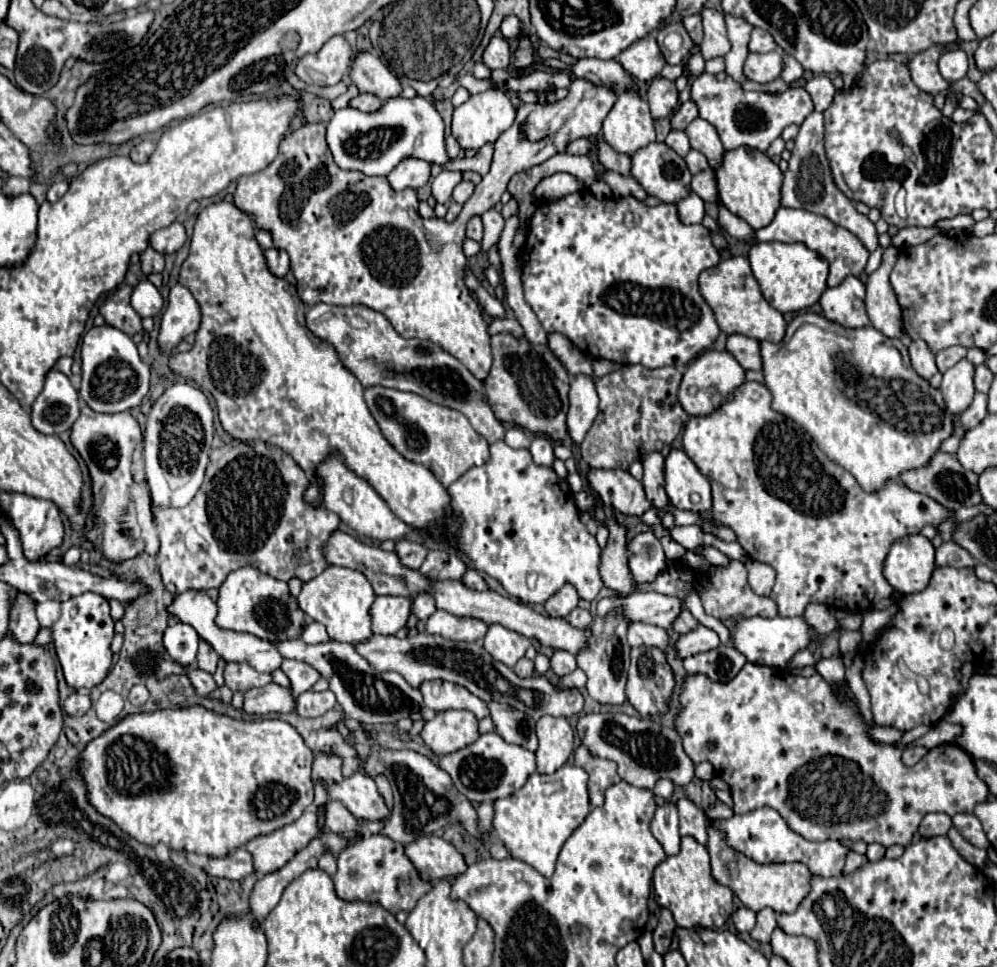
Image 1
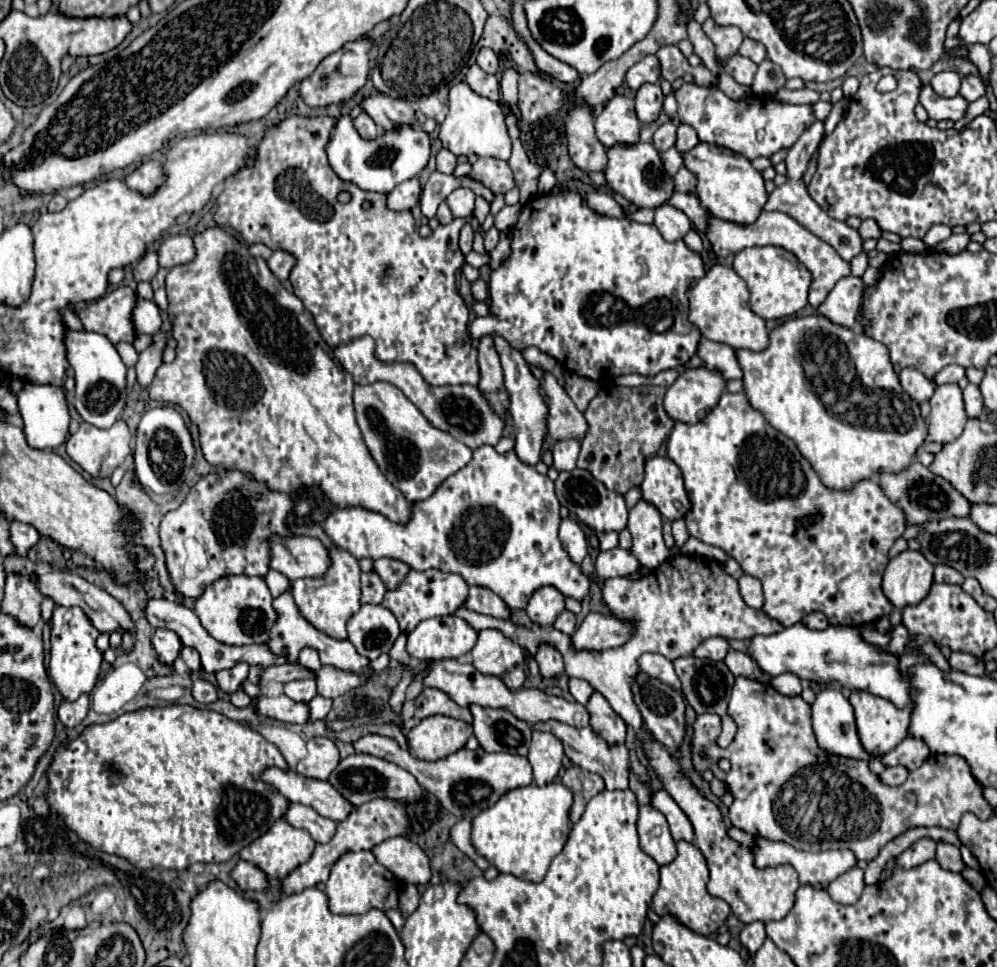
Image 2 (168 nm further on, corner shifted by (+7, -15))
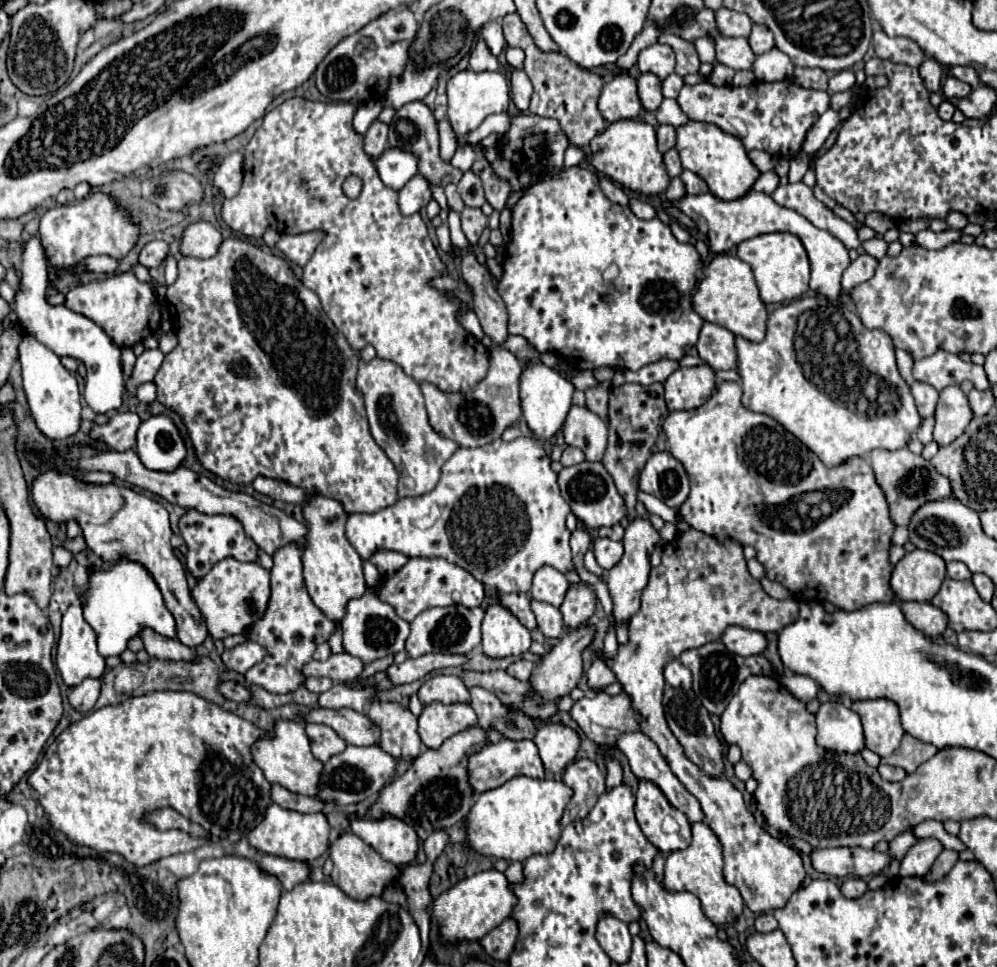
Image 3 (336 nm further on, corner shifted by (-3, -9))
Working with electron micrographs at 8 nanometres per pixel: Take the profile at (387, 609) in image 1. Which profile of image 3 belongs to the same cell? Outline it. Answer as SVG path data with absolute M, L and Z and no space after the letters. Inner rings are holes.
M372 590L362 594L360 598L354 598L346 606L346 614L342 618L342 646L348 654L358 656L364 666L386 658L388 654L396 654L404 650L404 642L408 638L408 622L398 618L394 608L390 604L384 604Z

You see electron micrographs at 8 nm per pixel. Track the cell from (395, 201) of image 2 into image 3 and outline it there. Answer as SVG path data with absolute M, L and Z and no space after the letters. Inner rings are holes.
M416 174L402 190L400 190L400 210L402 214L410 216L410 214L416 214L420 208L424 208L428 202L432 200L432 192L430 192L430 186L428 182Z

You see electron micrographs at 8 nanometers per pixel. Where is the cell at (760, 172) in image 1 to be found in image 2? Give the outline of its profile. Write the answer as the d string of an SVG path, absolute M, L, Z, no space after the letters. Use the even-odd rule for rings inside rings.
M700 142L694 150L684 154L684 166L696 174L696 194L712 216L718 216L720 220L734 220L734 224L754 224L754 220L758 220L758 212L764 210L768 192L764 188L762 174L752 166L750 160L726 148Z

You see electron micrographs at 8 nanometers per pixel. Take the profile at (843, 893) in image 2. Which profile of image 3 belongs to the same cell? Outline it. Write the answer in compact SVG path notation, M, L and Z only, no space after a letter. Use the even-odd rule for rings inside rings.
M848 878L844 884L842 884L842 894L846 896L846 898L860 898L866 890L868 890L868 886L866 886L866 882L862 880L862 878Z

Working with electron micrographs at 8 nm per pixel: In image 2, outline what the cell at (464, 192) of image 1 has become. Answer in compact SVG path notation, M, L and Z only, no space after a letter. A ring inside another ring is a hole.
M458 188L454 190L448 198L446 198L446 204L448 208L452 210L452 216L454 218L464 218L464 216L470 216L472 210L474 210L474 192L468 190L468 188Z

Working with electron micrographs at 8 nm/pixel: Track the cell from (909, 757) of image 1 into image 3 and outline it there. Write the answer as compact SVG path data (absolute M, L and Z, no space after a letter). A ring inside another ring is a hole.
M880 764L880 766L878 766L878 774L880 774L884 780L888 780L888 782L900 782L900 780L906 776L906 772L904 772L902 768L886 766L886 764Z

